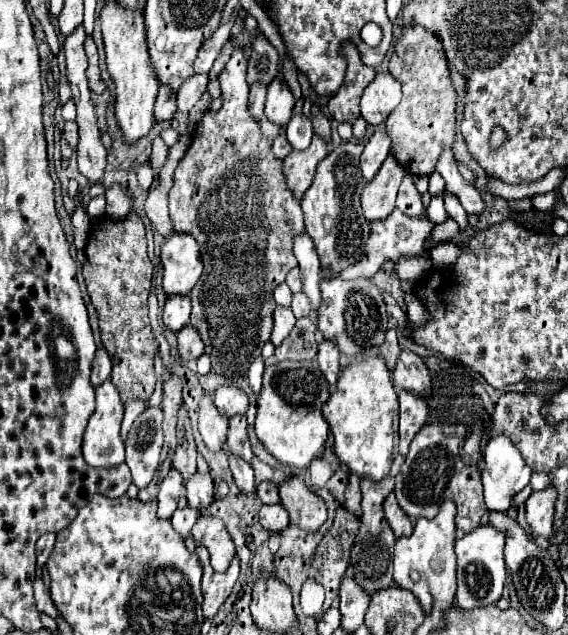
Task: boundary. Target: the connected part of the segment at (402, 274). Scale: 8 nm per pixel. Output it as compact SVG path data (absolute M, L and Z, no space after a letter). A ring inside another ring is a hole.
M401 258L395 263L395 271L401 280L417 281L429 266L431 261L425 262L422 258Z

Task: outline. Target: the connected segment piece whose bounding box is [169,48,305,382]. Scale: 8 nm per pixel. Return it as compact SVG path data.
M237 48L225 68L219 74L223 106L219 112L207 112L197 124L191 148L179 162L173 178L173 188L169 190L169 216L173 230L191 234L201 246L203 274L189 298L193 304L191 326L199 332L205 354L211 358L211 368L215 374L225 376L229 382L243 378L249 364L261 356L263 344L269 340L273 330L273 290L281 284L287 272L297 266L293 252L295 236L305 232L301 204L285 186L283 162L271 152L271 142L261 136L259 124L251 118L247 110L249 86L245 80L247 60L241 48Z

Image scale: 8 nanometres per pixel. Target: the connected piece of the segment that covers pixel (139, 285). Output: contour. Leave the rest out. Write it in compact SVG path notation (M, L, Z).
M129 212L123 220L101 220L97 222L95 230L89 234L87 246L85 246L85 256L87 262L83 266L83 278L87 284L87 292L91 296L93 306L97 308L99 314L99 326L101 326L101 340L105 350L111 356L113 362L113 374L111 380L119 390L119 396L123 404L129 400L143 400L147 402L155 390L155 374L153 374L153 358L157 352L157 342L151 334L149 326L149 316L147 316L147 296L151 290L151 274L153 274L153 264L147 256L147 242L145 242L145 228L135 212Z

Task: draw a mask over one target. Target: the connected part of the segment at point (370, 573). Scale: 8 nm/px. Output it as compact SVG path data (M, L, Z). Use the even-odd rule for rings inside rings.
M397 456L393 460L391 472L387 474L387 478L383 478L383 482L361 482L361 492L363 492L363 514L361 514L361 526L359 526L359 534L357 540L351 548L351 562L349 562L349 576L353 576L357 580L357 584L367 592L367 594L375 594L379 590L387 590L389 586L393 586L393 570L391 570L391 558L393 558L393 546L395 546L395 536L393 530L389 528L385 516L383 516L383 500L387 498L387 494L393 492L395 488L395 476L399 472L403 464L403 456Z

